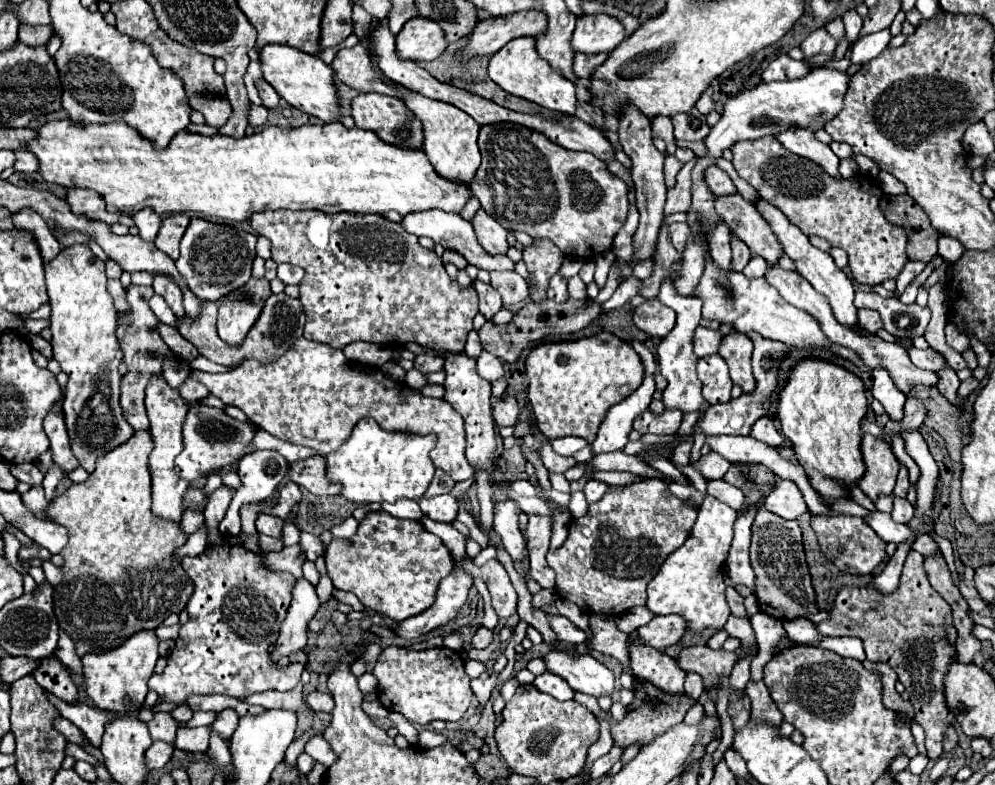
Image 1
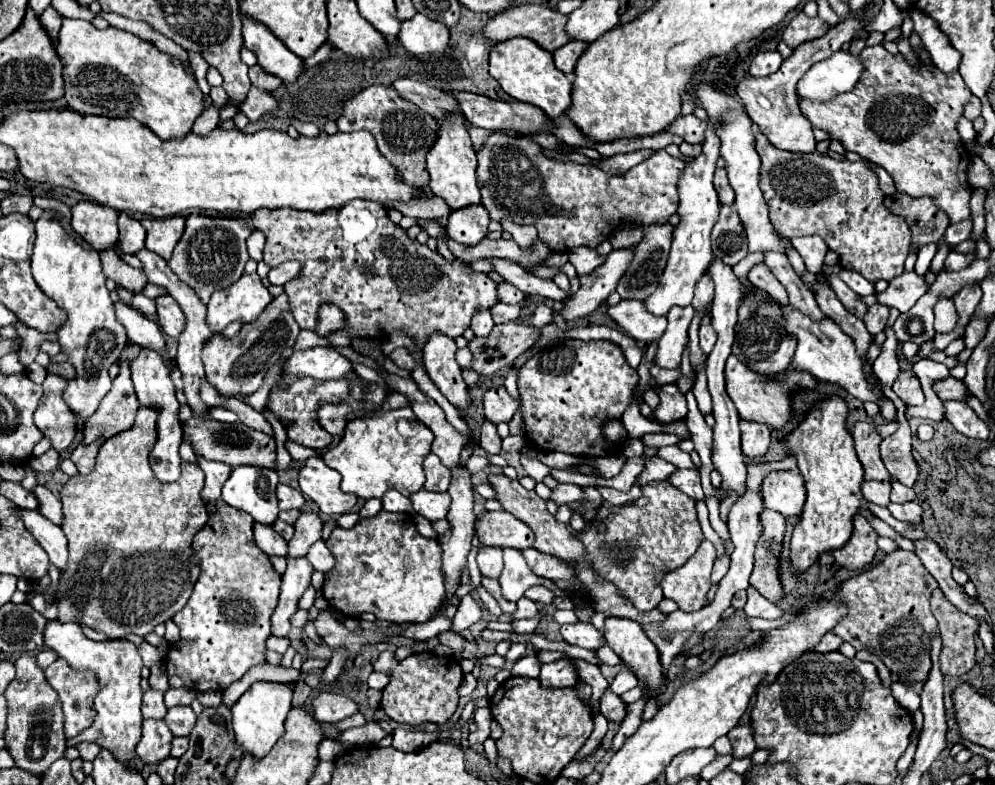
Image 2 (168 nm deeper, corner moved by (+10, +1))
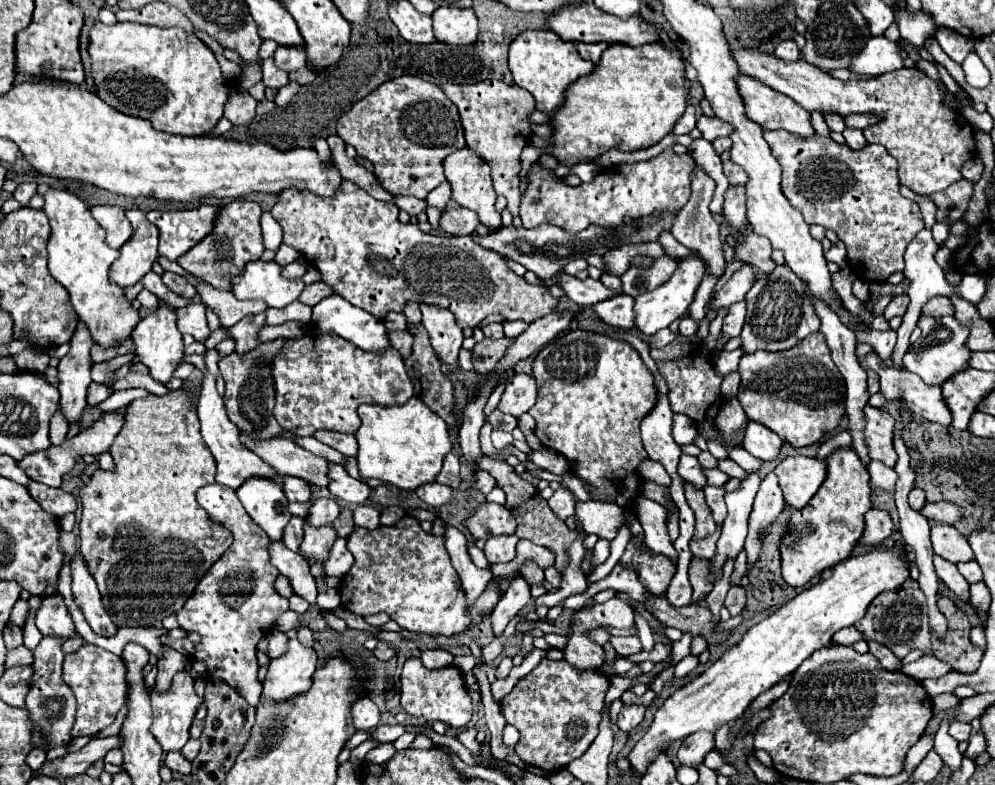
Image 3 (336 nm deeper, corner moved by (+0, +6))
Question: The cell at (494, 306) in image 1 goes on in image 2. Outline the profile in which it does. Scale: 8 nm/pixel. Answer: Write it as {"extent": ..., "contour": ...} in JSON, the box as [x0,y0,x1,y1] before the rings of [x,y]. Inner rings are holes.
{"extent":[472,311,494,337],"contour":[[[478,311],[474,317],[472,317],[472,331],[476,337],[486,337],[494,327],[494,321],[490,317],[490,311]]]}

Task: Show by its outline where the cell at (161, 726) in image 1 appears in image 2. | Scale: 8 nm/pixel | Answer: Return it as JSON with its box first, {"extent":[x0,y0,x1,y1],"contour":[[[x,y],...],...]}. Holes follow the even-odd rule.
{"extent":[142,687,168,719],"contour":[[[150,687],[144,693],[144,703],[142,703],[142,715],[144,715],[144,719],[164,719],[166,711],[168,709],[164,705],[164,693]]]}

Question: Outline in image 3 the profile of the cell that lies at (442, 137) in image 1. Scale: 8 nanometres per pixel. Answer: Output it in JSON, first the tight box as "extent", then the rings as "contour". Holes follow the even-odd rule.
{"extent":[444,146,502,230],"contour":[[[464,146],[462,150],[456,150],[454,154],[450,154],[450,158],[446,158],[446,162],[444,162],[444,174],[446,174],[446,180],[452,186],[452,198],[460,206],[478,212],[480,222],[486,224],[492,230],[496,230],[496,228],[502,226],[500,224],[500,212],[496,212],[496,208],[494,208],[496,194],[494,194],[494,188],[492,188],[490,166],[486,166],[484,158],[476,156],[474,150],[470,150],[468,146]]]}

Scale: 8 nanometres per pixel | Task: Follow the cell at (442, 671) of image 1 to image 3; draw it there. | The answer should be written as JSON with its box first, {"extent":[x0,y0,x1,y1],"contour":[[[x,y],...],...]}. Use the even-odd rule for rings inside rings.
{"extent":[400,656,472,728],"contour":[[[416,656],[404,662],[400,674],[400,704],[410,716],[424,718],[426,722],[442,720],[450,728],[464,728],[472,718],[472,698],[464,690],[460,668],[448,666],[442,670],[426,670],[426,666],[422,666],[422,660]]]}

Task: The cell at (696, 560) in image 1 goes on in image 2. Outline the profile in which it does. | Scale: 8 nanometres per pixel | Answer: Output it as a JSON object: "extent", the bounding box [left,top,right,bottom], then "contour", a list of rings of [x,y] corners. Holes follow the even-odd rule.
{"extent":[660,549,716,611],"contour":[[[698,549],[686,565],[668,573],[660,587],[664,597],[674,599],[682,611],[698,611],[706,603],[710,589],[710,573],[716,561],[714,549]]]}

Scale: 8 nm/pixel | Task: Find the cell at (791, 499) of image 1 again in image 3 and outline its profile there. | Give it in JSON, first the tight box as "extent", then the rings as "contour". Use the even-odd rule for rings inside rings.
{"extent":[774,456,826,508],"contour":[[[808,456],[784,458],[774,474],[778,476],[784,500],[792,508],[804,508],[826,478],[826,464]]]}

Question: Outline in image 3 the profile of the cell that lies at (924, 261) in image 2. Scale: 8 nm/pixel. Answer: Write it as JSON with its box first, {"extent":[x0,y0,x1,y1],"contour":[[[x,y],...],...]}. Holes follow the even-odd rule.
{"extent":[932,222,950,246],"contour":[[[936,222],[934,228],[932,228],[932,234],[934,234],[934,242],[938,242],[938,246],[944,246],[950,232],[948,232],[948,226],[942,224],[942,222]]]}

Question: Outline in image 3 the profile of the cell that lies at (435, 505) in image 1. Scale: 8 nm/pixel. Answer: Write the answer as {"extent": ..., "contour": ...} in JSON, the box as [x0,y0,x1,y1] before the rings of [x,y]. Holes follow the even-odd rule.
{"extent":[416,482,452,508],"contour":[[[432,482],[432,484],[424,484],[420,488],[416,488],[416,494],[422,502],[426,502],[432,508],[442,508],[446,504],[450,504],[452,500],[452,488]]]}

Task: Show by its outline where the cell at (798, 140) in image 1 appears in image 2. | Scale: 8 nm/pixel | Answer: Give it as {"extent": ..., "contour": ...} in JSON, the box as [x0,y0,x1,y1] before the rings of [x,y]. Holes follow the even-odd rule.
{"extent":[736,19,864,153],"contour":[[[844,19],[836,27],[832,27],[832,31],[828,31],[828,35],[824,35],[816,41],[806,41],[800,47],[796,47],[794,53],[788,59],[784,59],[780,71],[776,71],[768,77],[746,77],[736,85],[736,95],[744,103],[748,117],[774,143],[774,147],[784,149],[784,151],[802,151],[802,153],[812,153],[816,149],[812,125],[808,119],[804,119],[804,115],[800,113],[800,107],[798,107],[796,85],[802,79],[802,75],[806,75],[804,71],[808,71],[814,63],[828,59],[832,53],[840,51],[842,45],[846,41],[852,41],[860,29],[864,29],[864,23],[860,23],[858,19]]]}

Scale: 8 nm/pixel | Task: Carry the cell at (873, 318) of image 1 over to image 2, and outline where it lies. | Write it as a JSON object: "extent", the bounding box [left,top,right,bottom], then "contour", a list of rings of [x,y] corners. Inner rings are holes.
{"extent":[860,305,890,335],"contour":[[[872,305],[860,319],[864,321],[868,333],[876,335],[876,333],[884,331],[888,317],[890,317],[890,309],[888,307],[884,307],[884,305]]]}

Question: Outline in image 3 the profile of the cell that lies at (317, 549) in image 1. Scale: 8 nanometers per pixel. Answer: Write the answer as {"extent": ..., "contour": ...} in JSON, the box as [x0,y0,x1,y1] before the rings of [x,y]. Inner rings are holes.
{"extent":[326,538,354,578],"contour":[[[338,538],[330,550],[330,558],[326,562],[326,574],[342,578],[346,574],[346,570],[350,570],[352,562],[354,562],[354,556],[346,548],[346,540]]]}

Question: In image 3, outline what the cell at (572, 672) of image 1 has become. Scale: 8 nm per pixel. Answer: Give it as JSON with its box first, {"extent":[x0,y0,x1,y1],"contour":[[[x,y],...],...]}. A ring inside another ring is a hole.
{"extent":[618,704,646,732],"contour":[[[626,704],[618,714],[618,728],[624,732],[630,732],[632,728],[636,728],[644,718],[644,710],[646,708],[642,704],[630,704],[630,706]]]}

